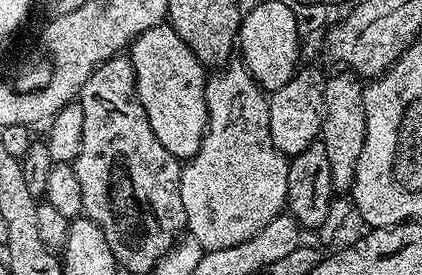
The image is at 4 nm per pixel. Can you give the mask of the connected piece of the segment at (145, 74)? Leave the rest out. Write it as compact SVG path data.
M169 24L148 28L135 38L128 57L134 65L138 99L148 116L148 124L152 124L152 132L156 132L156 140L174 158L194 158L206 135L207 67Z

